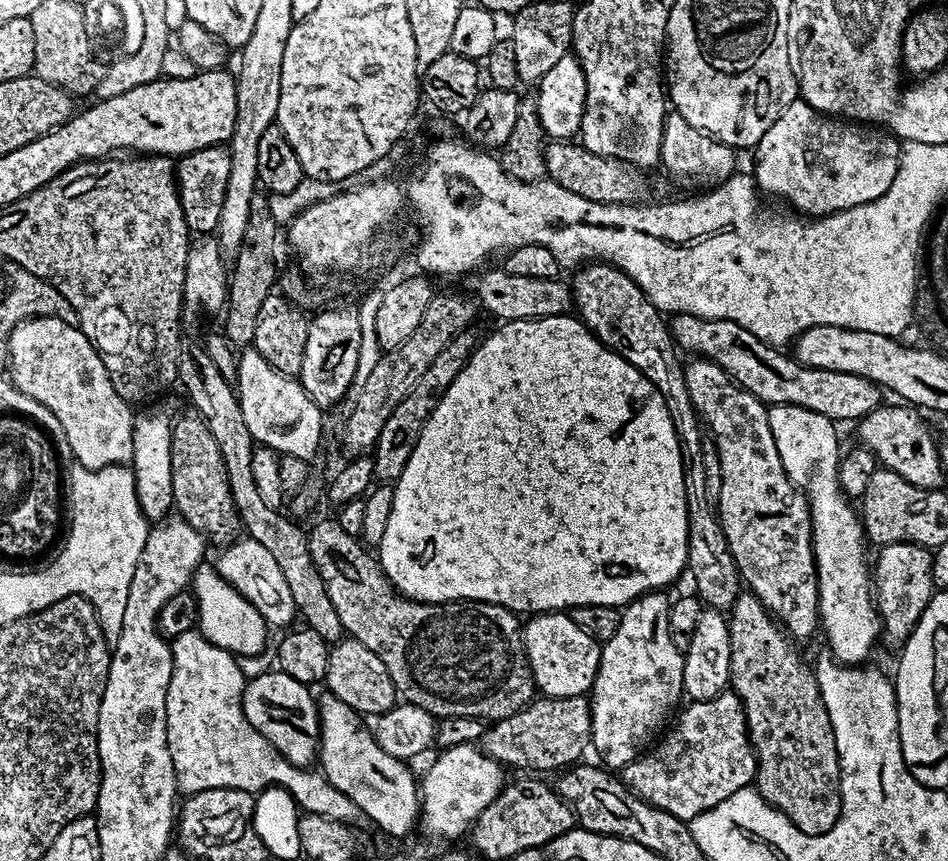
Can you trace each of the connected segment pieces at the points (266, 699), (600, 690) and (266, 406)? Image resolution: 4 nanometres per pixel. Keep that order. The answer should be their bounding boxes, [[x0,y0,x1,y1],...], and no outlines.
[[243,670,320,769],[590,591,683,770],[234,346,325,462]]

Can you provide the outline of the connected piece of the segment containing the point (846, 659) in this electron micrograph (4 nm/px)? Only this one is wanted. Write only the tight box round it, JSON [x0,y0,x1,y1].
[768,404,881,666]

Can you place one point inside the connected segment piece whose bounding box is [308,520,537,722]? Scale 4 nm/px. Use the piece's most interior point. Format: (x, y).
(463, 658)

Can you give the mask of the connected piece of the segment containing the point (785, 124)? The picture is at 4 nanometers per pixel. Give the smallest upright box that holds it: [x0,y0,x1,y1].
[756,98,901,218]

